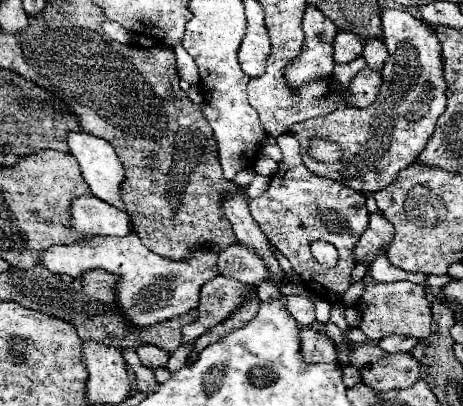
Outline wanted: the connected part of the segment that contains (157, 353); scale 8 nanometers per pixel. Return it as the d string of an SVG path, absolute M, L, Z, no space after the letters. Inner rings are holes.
M142 344L142 346L136 348L136 352L138 352L142 364L148 366L148 368L152 368L152 370L160 368L160 366L166 366L166 362L170 358L168 352L164 352L162 348L156 348L152 344Z

